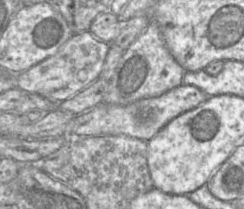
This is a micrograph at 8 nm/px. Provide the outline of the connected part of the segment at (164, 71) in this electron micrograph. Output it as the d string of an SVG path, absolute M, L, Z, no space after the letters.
M151 21L144 32L124 51L102 103L129 105L140 99L158 97L182 84L186 71L169 52L159 25Z

